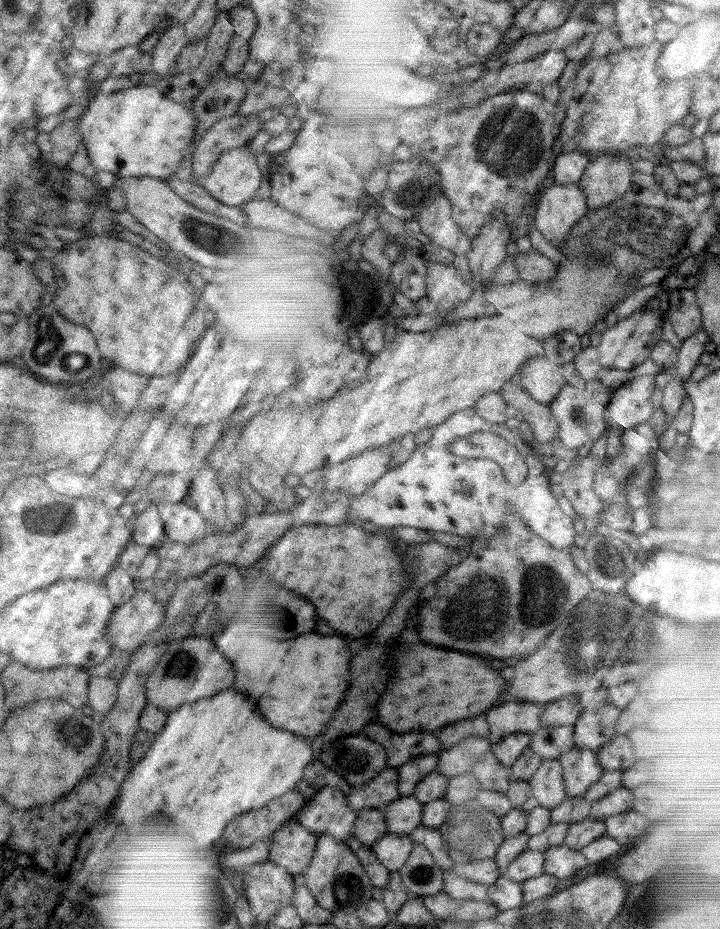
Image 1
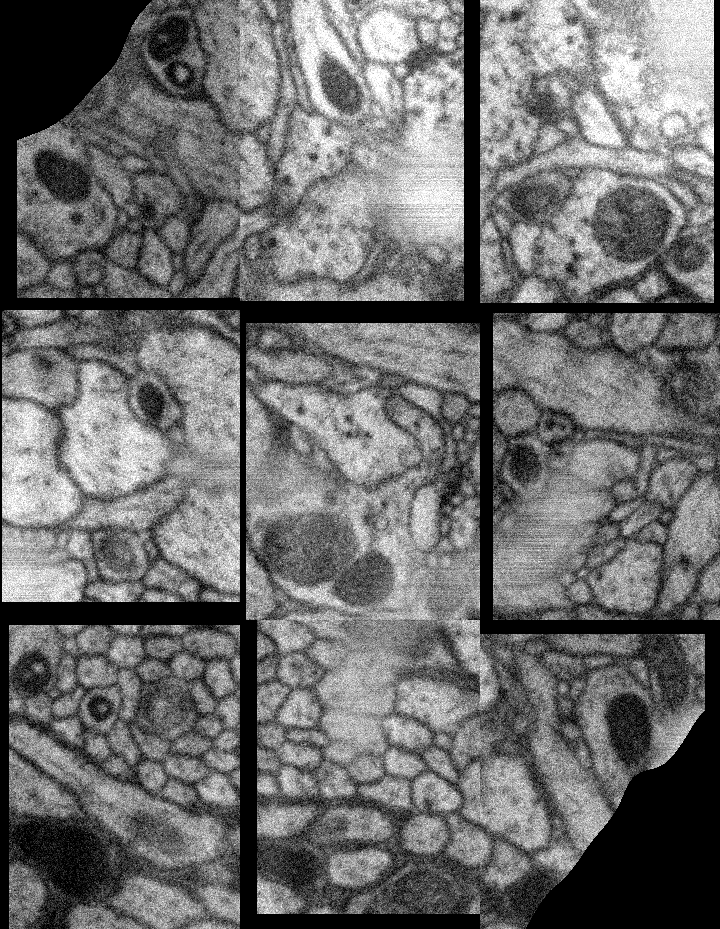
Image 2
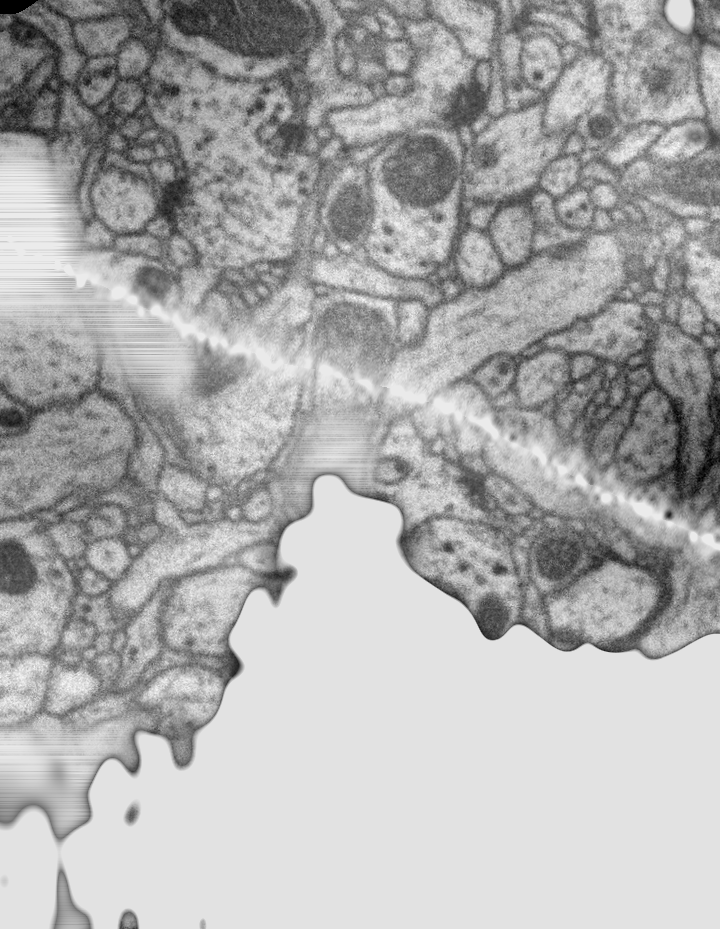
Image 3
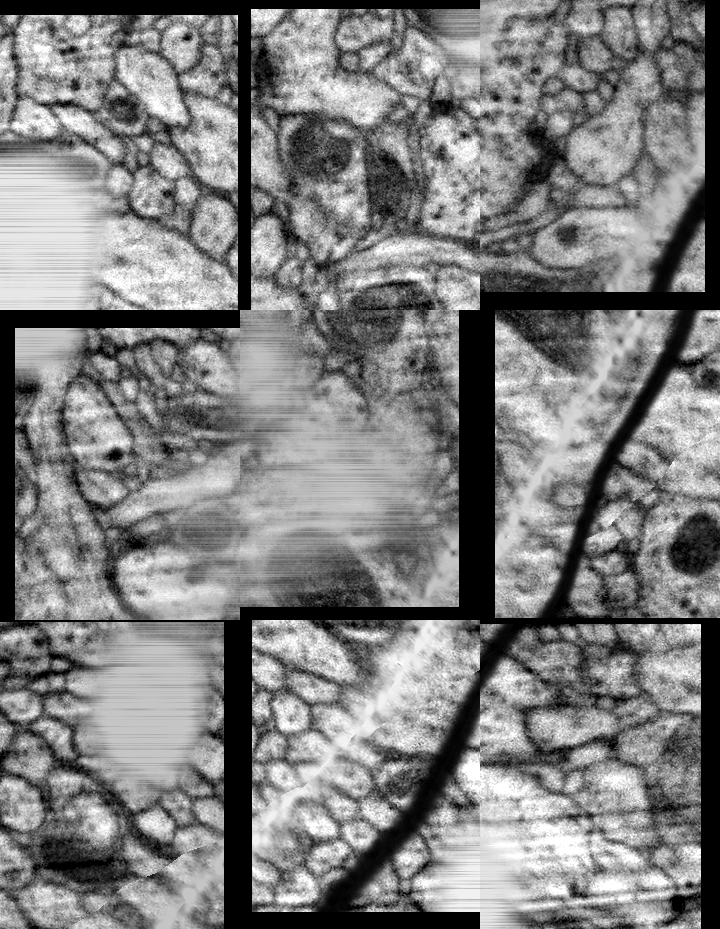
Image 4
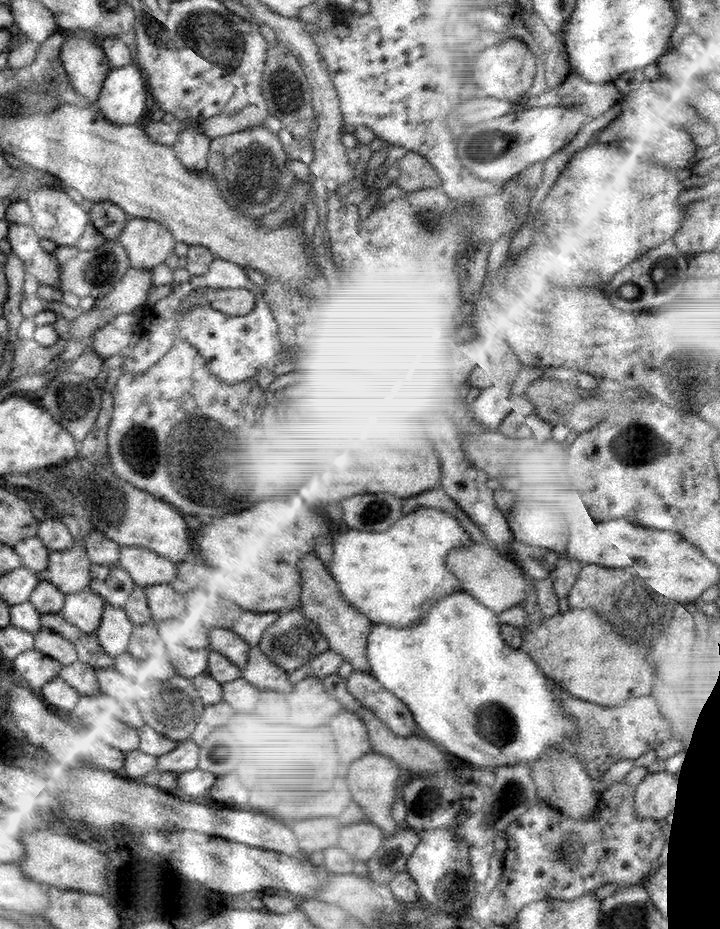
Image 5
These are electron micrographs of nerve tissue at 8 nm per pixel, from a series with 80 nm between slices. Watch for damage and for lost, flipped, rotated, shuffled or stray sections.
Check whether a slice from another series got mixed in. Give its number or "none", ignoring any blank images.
none

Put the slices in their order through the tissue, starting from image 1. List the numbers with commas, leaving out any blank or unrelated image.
1, 2, 5, 3, 4

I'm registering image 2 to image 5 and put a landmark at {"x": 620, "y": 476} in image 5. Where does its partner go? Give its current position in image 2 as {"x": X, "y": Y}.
{"x": 60, "y": 214}

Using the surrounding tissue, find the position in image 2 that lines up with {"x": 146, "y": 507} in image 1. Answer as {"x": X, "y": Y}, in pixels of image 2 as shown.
{"x": 137, "y": 229}

